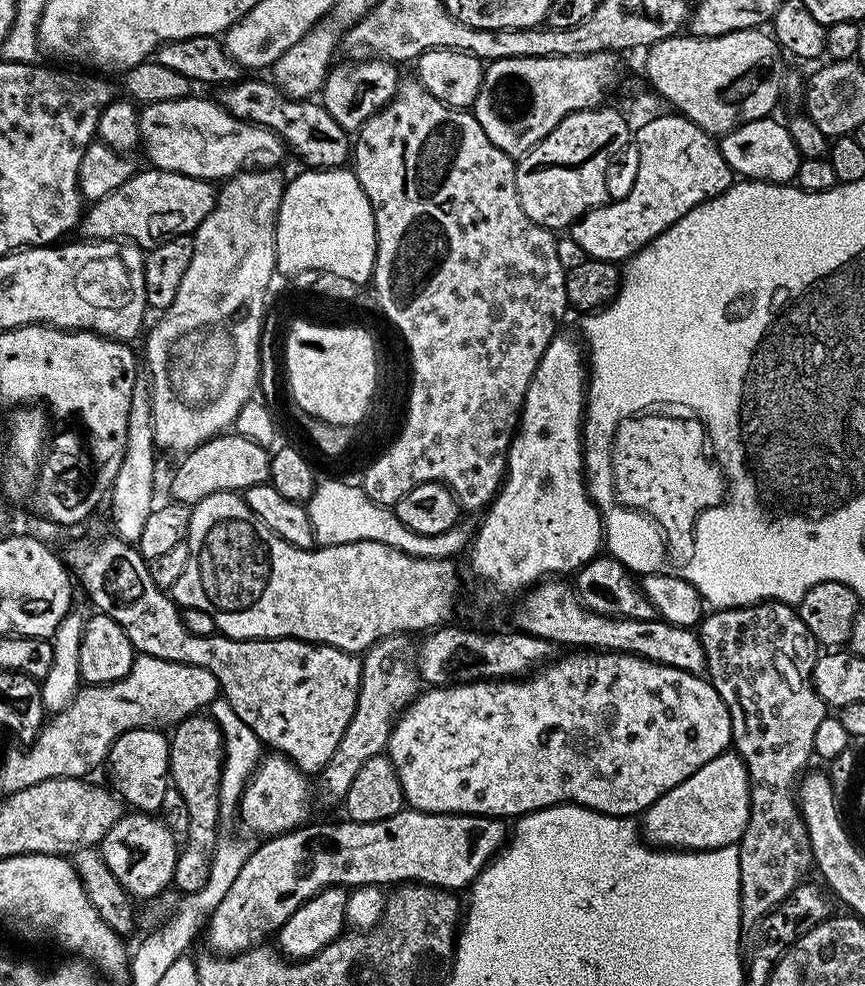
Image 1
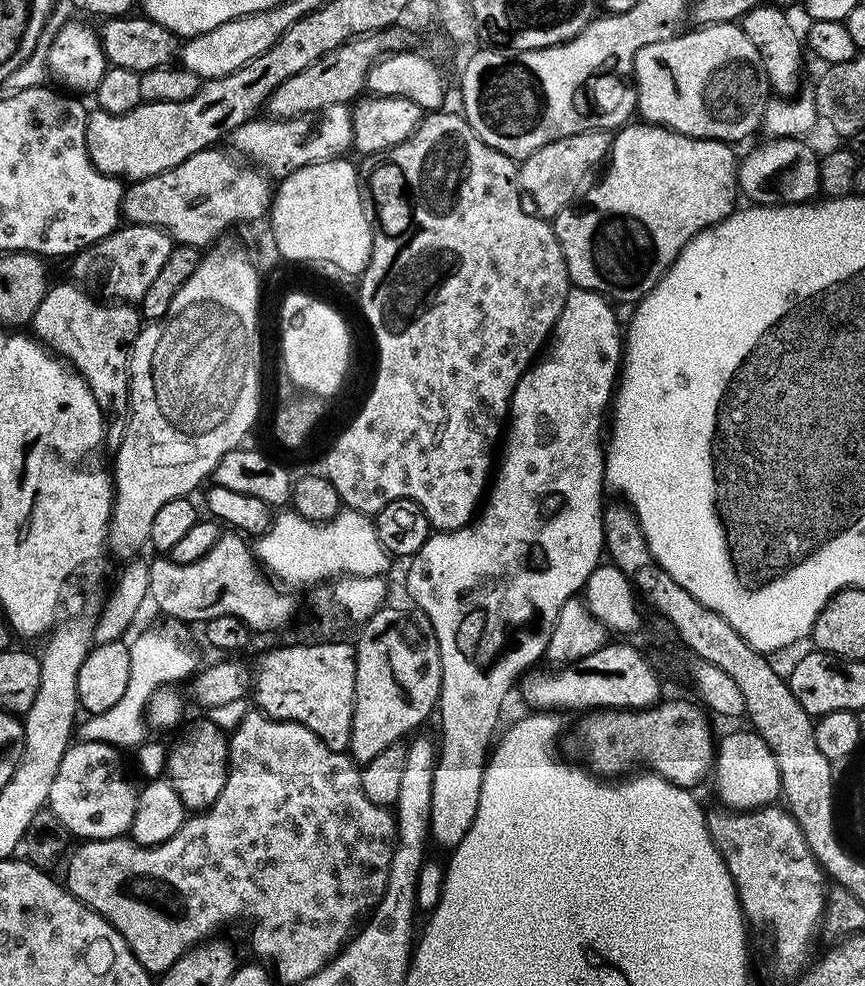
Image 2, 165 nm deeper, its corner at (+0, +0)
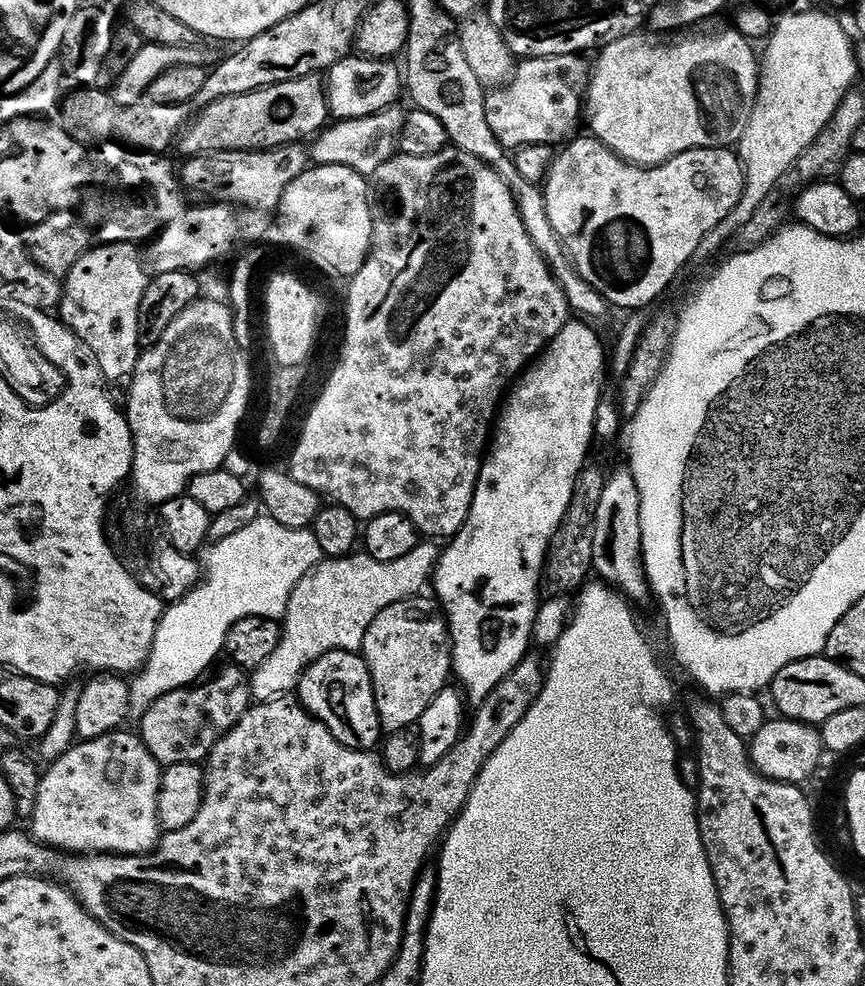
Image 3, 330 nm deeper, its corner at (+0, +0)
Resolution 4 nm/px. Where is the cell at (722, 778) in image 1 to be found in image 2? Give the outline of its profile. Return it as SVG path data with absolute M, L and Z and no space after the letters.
M751 730L719 737L714 761L714 780L715 776L719 803L738 812L751 812L754 808L775 805L782 796L778 762L774 762L770 746L766 746L759 734Z

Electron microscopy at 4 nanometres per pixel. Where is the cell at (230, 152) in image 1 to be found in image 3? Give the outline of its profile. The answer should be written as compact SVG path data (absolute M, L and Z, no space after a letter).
M400 106L383 108L380 112L366 114L362 118L350 118L329 123L316 133L310 144L310 160L313 165L333 164L350 166L361 176L371 177L382 162L397 155L400 128L404 124L405 109Z

